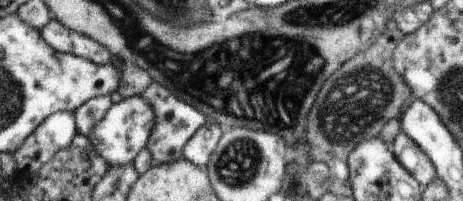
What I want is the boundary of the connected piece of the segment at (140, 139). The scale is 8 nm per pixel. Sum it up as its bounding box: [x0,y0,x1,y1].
[88,95,156,167]

